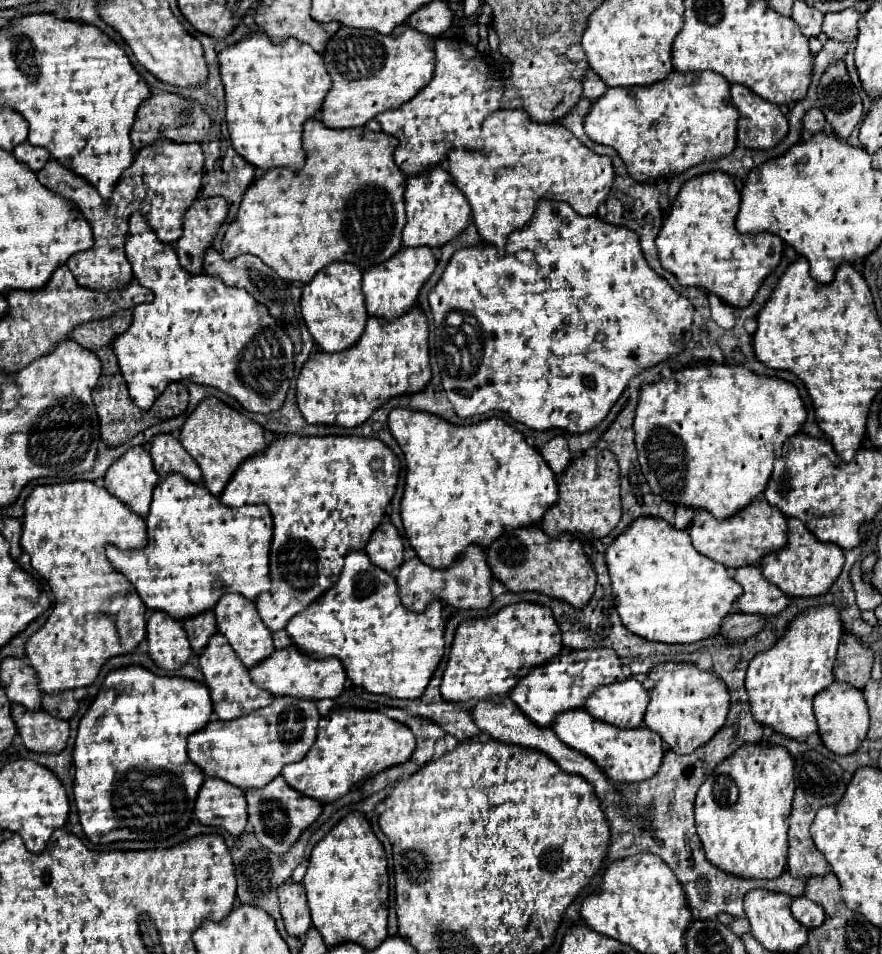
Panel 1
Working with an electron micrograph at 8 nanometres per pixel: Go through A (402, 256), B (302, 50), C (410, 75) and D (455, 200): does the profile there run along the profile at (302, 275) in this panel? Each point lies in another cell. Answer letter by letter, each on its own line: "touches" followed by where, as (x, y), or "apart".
A: touches (384, 260)
B: touches (301, 146)
C: touches (337, 128)
D: touches (405, 210)

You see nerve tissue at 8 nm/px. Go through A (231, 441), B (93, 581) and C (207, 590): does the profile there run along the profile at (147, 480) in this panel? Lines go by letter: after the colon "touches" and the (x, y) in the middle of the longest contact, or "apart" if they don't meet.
A: apart
B: touches (123, 502)
C: touches (151, 497)

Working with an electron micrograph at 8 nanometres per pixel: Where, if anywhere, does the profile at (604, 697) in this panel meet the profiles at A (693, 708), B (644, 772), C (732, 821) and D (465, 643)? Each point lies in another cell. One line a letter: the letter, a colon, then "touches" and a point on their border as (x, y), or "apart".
A: touches (647, 703)
B: touches (608, 722)
C: apart
D: apart

